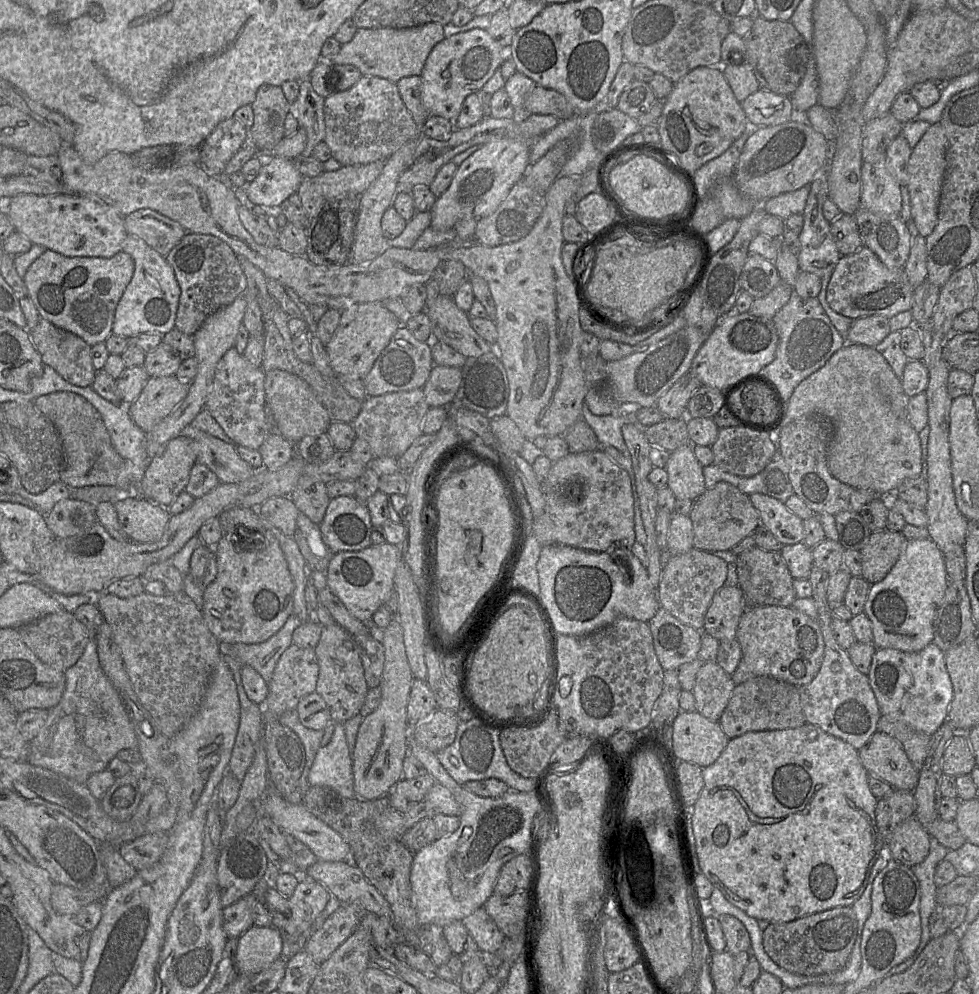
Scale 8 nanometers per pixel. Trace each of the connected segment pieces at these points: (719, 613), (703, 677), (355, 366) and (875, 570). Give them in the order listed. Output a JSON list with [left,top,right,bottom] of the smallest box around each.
[[704,585,746,641],[692,662,735,721],[325,302,402,379],[860,529,907,584]]

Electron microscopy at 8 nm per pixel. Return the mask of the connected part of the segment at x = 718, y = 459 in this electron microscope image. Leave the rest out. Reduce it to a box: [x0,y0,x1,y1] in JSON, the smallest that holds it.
[711,424,777,477]

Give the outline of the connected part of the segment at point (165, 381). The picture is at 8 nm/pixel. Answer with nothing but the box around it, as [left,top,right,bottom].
[127,376,189,433]

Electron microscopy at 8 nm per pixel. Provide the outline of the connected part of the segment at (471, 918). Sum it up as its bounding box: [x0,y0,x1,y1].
[461,907,505,954]

